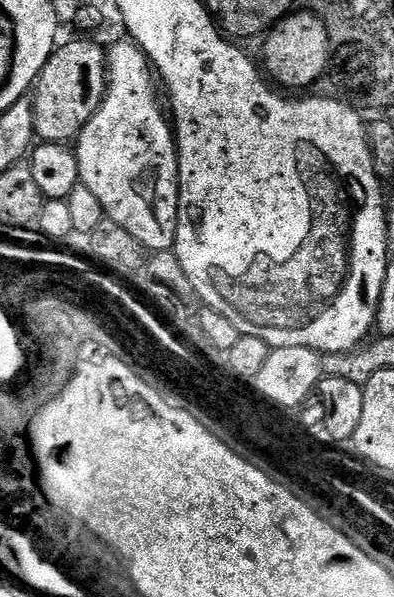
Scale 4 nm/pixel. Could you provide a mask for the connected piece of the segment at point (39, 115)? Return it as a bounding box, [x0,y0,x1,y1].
[33,37,107,144]

